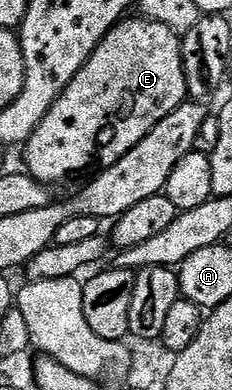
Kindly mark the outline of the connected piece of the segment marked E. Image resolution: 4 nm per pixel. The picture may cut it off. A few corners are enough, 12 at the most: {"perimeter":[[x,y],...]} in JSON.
{"perimeter":[[122,19],[25,141],[56,186],[186,103],[181,36]]}

